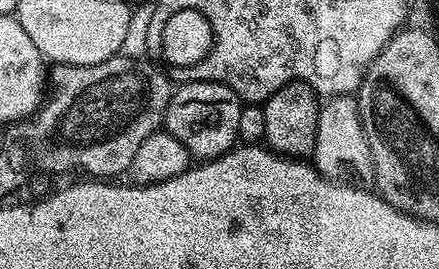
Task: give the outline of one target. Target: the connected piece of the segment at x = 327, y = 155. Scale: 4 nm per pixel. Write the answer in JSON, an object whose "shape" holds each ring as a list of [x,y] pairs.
{"shape":[[[338,95],[328,98],[322,104],[311,161],[318,173],[338,183],[352,183],[361,187],[373,181],[371,147],[363,131],[356,96]]]}

